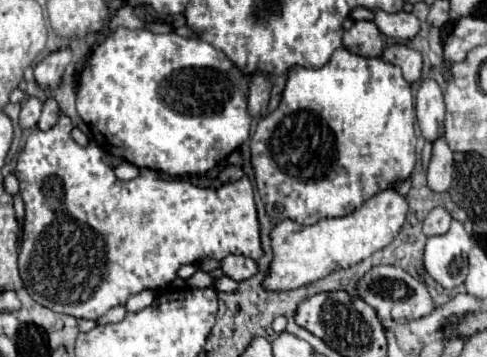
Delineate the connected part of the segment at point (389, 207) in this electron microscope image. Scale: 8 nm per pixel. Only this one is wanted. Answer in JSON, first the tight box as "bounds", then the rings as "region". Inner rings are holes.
{"bounds":[263,189,409,291],"region":[[[395,189],[379,191],[361,209],[347,217],[321,219],[315,225],[299,225],[291,219],[283,219],[271,231],[273,263],[271,275],[265,279],[263,287],[271,291],[289,291],[309,283],[315,283],[337,269],[349,269],[373,253],[387,247],[401,231],[409,205],[407,199]]]}

